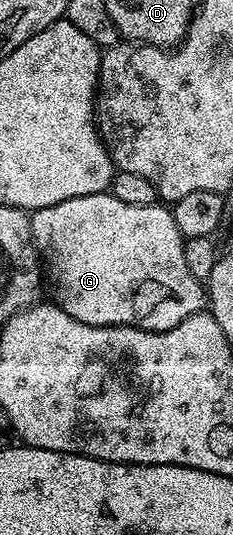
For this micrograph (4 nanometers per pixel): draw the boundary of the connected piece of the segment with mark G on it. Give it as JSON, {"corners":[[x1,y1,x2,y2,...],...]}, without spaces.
{"corners":[[110,193,103,195,83,195,62,201,53,207,43,207,31,212,32,240,36,243,36,249,42,264,43,274,46,276,46,283,52,286,51,298,56,306,61,307,74,321,82,321,82,325,94,325,95,327,137,327,143,331,165,331,174,329,186,317,197,315,206,307,206,287,201,280,190,273,186,265,186,253,184,252,184,236,180,234,178,225,174,225,174,217,171,210,164,205,126,205,126,201,118,201]]}

